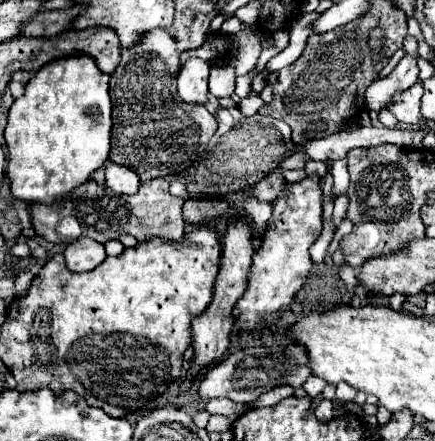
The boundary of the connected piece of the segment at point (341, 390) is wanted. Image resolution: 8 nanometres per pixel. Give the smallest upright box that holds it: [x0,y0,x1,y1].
[336,383,356,401]

